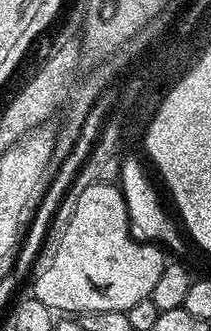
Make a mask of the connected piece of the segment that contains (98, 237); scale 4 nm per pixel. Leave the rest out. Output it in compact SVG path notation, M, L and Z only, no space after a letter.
M97 183L82 187L79 192L74 199L70 216L65 216L60 245L56 248L56 257L52 257L52 265L48 265L46 272L33 276L33 298L44 301L44 305L48 305L55 313L128 312L132 305L136 305L136 301L150 298L152 289L156 289L160 273L164 273L167 256L162 256L164 251L161 246L143 243L130 232L130 218L121 186Z

